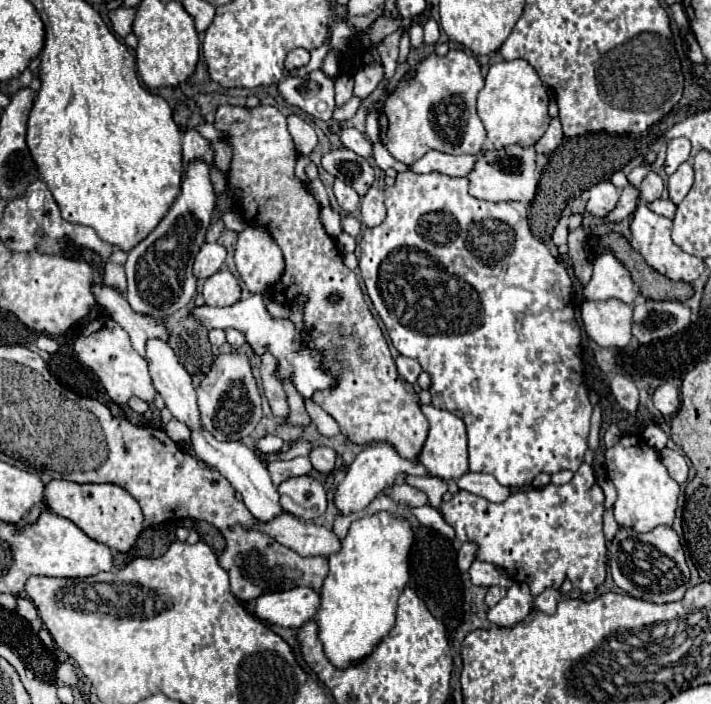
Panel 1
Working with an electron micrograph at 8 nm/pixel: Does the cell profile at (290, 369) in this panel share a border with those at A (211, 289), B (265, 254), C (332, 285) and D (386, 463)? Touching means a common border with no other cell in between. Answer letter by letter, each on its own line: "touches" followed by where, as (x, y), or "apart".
A: touches (223, 306)
B: touches (255, 293)
C: touches (320, 365)
D: apart

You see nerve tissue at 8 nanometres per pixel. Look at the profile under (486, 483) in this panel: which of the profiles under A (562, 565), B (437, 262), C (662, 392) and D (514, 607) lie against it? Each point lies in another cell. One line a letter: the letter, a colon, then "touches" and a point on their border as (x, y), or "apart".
A: touches (486, 498)
B: touches (493, 476)
C: apart
D: apart

